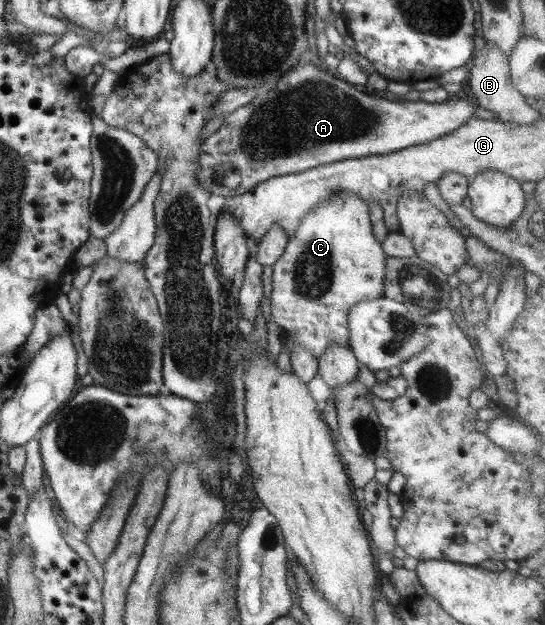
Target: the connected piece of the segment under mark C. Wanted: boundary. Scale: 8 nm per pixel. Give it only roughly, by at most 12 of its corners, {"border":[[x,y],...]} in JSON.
{"border":[[330,194],[272,264],[272,321],[316,359],[383,296],[366,203]]}

